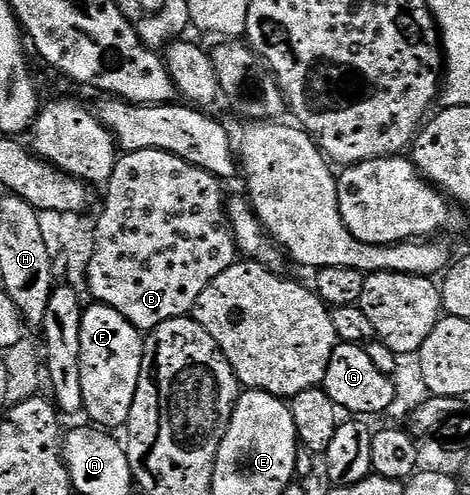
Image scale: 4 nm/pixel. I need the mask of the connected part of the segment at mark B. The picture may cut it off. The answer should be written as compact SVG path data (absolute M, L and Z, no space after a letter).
M153 148L152 150L136 150L119 155L116 166L112 170L112 178L107 180L104 185L106 209L99 216L96 216L94 253L92 254L92 262L84 273L86 284L90 287L91 294L94 295L93 299L97 303L112 306L112 310L124 314L124 318L128 318L128 322L132 322L132 326L143 334L153 331L154 328L172 318L190 316L196 306L196 298L200 298L200 294L204 294L204 290L208 290L212 278L220 278L220 274L224 274L224 270L228 270L228 266L236 263L240 256L238 241L235 240L234 229L230 226L228 195L226 196L223 188L225 187L221 180L211 172L196 167L195 164L189 163L186 159L168 151Z

